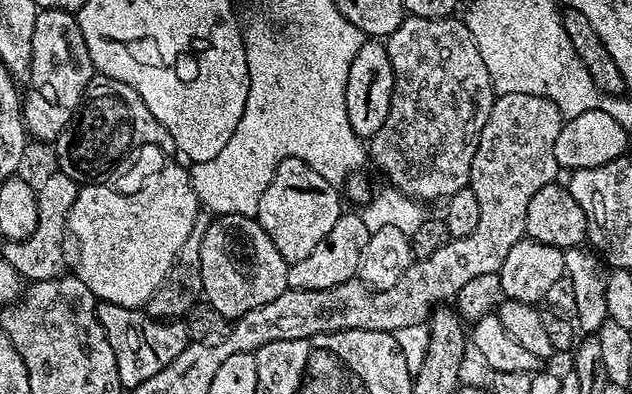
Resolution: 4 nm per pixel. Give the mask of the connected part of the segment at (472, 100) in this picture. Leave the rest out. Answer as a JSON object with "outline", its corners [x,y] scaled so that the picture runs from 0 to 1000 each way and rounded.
{"outline":[[[644,41],[628,81],[609,99],[609,114],[622,162],[625,211],[616,294],[609,294],[609,315],[603,315],[600,332],[584,353],[584,401],[619,459],[617,470],[646,503],[704,508],[717,487],[742,470],[748,396],[761,355],[761,325],[767,325],[767,305],[774,305],[774,284],[786,246],[767,155],[756,129],[755,102],[725,43]]]}

